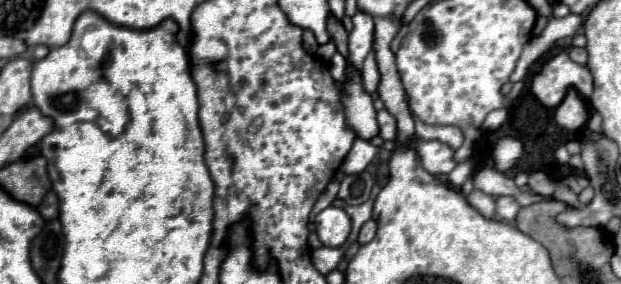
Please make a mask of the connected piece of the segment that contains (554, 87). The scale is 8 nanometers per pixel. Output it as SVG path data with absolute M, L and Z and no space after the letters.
M571 47L555 55L539 75L533 77L531 91L545 107L557 107L569 89L575 89L581 99L589 101L593 93L593 75L585 65L569 59Z

